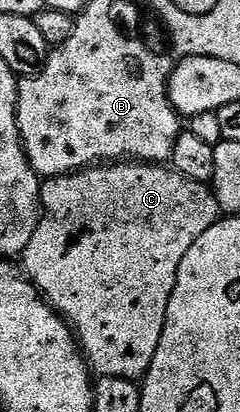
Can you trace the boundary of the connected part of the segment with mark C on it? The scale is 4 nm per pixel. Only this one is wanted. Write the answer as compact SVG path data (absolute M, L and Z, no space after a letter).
M126 159L120 163L102 163L81 169L78 173L48 178L41 186L41 208L41 220L23 254L23 272L26 278L36 285L41 296L68 321L90 370L98 378L118 377L140 382L151 367L151 359L155 359L155 351L159 351L159 339L163 335L163 323L167 319L167 303L171 303L171 291L175 291L179 263L183 263L183 255L191 251L191 243L195 243L195 239L199 239L199 235L203 235L203 231L207 231L207 227L214 225L222 216L212 188L208 184L187 179L160 164L138 163L136 160Z

